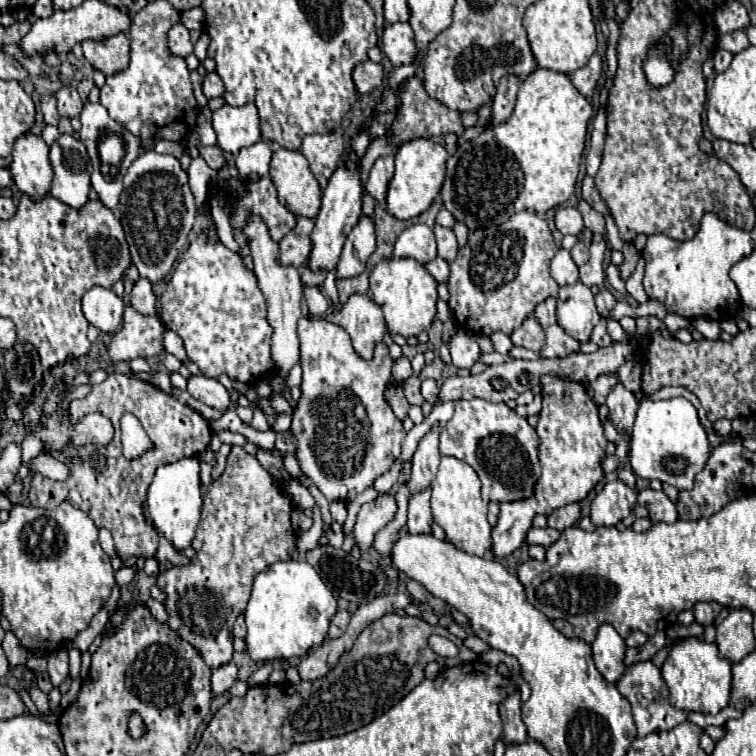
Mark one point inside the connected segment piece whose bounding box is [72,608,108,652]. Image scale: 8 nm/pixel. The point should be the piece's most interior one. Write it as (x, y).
(86, 637)

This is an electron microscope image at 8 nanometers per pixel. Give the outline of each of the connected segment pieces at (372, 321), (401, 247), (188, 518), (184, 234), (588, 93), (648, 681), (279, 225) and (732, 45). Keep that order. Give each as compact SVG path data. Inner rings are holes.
M354 294L342 306L340 312L332 316L332 322L342 326L350 338L356 354L368 360L374 354L378 342L382 342L386 330L386 322L380 306L376 306L368 296Z
M412 224L406 228L394 244L394 256L414 258L420 264L436 258L436 238L432 228L426 224Z
M182 458L172 464L162 464L156 470L156 476L148 488L148 510L156 524L156 528L174 544L174 548L182 550L188 548L196 524L200 520L202 510L202 492L200 492L200 476L198 476L198 460L196 458Z
M146 150L138 156L124 176L124 192L118 212L132 262L136 264L140 276L150 282L162 280L186 244L196 218L194 196L188 188L188 176L180 168L180 162L174 156L158 154L154 150Z
M594 52L592 58L588 60L588 64L582 66L580 70L576 70L574 76L570 76L570 78L572 78L572 84L574 84L586 98L592 98L600 76L602 76L602 58L600 58L598 52Z
M644 660L644 662L636 662L636 664L628 666L626 672L622 674L622 678L616 682L616 688L632 704L632 716L636 720L638 736L646 736L652 730L670 730L670 728L674 728L678 724L678 710L674 706L670 706L668 686L666 686L666 682L664 682L664 678L660 674L660 668L652 660ZM638 694L642 694L648 700L648 706L642 706L638 702Z
M268 176L248 184L248 196L238 200L236 212L230 216L230 224L242 228L248 212L260 214L264 218L276 242L280 242L296 226L296 216L278 202L276 186Z
M736 30L736 32L728 32L728 34L720 34L718 38L718 48L722 50L728 50L732 54L740 52L742 48L748 48L750 42L748 42L748 36L744 30Z

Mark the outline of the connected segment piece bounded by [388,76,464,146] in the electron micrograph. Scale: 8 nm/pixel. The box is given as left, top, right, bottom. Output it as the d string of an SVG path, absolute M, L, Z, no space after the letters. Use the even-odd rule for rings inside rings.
M414 76L410 80L404 82L402 86L402 106L400 106L400 112L398 112L398 118L396 122L392 124L388 136L390 140L400 146L404 142L410 142L414 138L430 138L430 140L436 140L440 142L444 134L448 132L454 132L456 136L460 136L464 132L462 124L460 124L460 114L458 112L450 112L444 104L436 102L434 98L430 98L422 86L422 76ZM452 122L452 124L450 124Z

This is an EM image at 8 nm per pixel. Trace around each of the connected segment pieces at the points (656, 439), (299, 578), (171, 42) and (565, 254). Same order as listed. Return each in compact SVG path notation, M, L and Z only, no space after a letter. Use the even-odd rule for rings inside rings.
M682 396L660 402L642 400L636 414L628 456L636 476L646 480L656 478L676 486L678 490L690 490L694 476L704 468L710 456L706 430L702 428L692 402Z
M306 560L276 562L254 578L252 596L244 612L248 628L246 650L256 662L300 658L324 642L330 618L336 610L336 598Z
M174 24L168 32L168 48L172 50L172 54L186 58L188 54L192 54L192 42L188 36L188 28L184 24Z
M560 248L556 252L556 256L552 258L552 264L550 264L550 274L552 274L552 278L560 286L574 284L578 280L578 266L574 264L574 260L572 260L572 256L570 256L568 250Z

